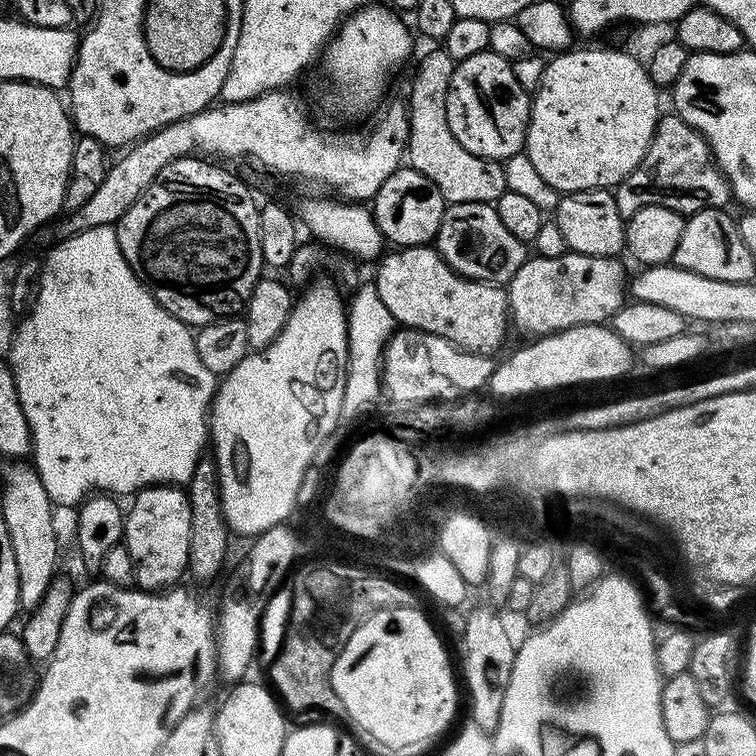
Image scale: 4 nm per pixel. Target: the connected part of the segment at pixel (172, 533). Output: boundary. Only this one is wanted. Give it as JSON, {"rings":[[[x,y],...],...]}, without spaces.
{"rings":[[[153,484],[150,488],[142,488],[139,492],[131,497],[132,505],[127,506],[126,515],[124,517],[124,536],[122,543],[128,548],[130,558],[133,560],[135,568],[135,583],[139,585],[143,591],[159,592],[167,590],[181,583],[180,575],[183,577],[188,570],[188,555],[190,554],[190,502],[188,501],[187,491],[183,487],[173,486],[170,484]]]}

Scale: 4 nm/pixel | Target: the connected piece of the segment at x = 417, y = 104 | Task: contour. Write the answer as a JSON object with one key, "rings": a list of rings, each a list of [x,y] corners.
{"rings":[[[436,46],[416,64],[412,72],[412,85],[408,88],[406,111],[408,113],[407,163],[418,174],[426,174],[448,204],[458,202],[482,202],[495,205],[498,198],[508,191],[503,163],[487,160],[478,154],[470,154],[454,134],[450,134],[450,122],[446,122],[446,98],[450,90],[450,78],[458,61],[442,47]]]}

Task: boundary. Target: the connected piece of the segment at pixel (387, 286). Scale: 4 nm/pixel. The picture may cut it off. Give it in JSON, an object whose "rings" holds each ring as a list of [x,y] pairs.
{"rings":[[[432,246],[402,248],[390,252],[381,255],[375,265],[374,281],[379,298],[386,309],[390,310],[397,325],[441,336],[467,352],[495,353],[494,350],[503,342],[504,335],[510,332],[508,297],[503,287],[459,276]]]}

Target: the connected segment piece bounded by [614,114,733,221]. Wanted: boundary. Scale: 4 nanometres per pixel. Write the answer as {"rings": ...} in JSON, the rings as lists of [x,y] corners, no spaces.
{"rings":[[[675,114],[661,115],[656,133],[638,166],[616,185],[614,195],[618,202],[618,214],[629,220],[642,206],[670,206],[685,214],[701,212],[707,208],[727,209],[733,199],[732,187],[720,173],[707,142],[682,117]]]}

